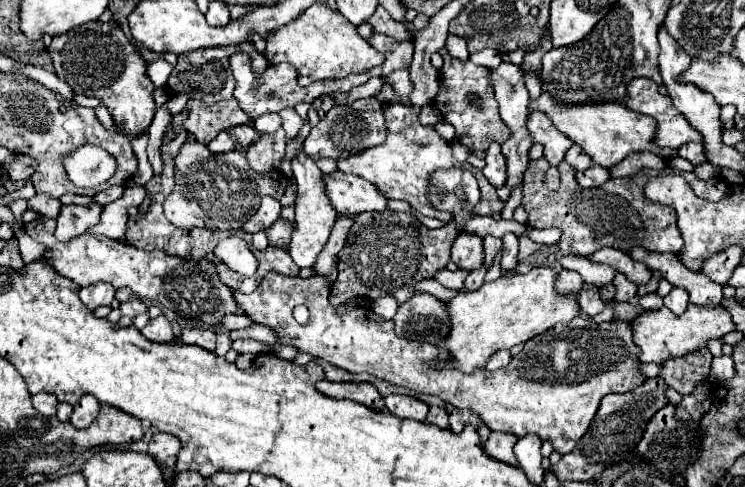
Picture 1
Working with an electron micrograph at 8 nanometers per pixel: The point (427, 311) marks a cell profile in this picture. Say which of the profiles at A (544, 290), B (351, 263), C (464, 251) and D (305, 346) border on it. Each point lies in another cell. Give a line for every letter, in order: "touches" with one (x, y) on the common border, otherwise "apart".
A: touches (450, 324)
B: touches (407, 299)
C: apart
D: touches (408, 338)

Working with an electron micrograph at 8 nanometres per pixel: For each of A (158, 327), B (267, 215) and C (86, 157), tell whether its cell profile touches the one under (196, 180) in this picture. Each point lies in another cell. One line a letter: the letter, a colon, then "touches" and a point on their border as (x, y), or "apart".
A: apart
B: touches (259, 207)
C: apart

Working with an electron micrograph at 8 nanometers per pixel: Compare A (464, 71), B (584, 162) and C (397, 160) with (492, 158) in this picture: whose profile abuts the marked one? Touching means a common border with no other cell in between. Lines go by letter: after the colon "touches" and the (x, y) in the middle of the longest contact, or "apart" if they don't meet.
A: touches (493, 142)
B: apart
C: touches (487, 179)

